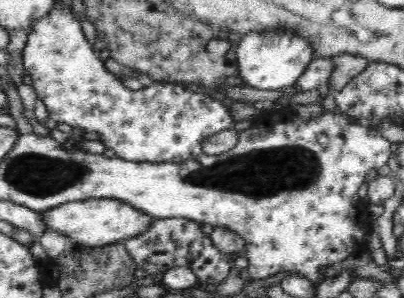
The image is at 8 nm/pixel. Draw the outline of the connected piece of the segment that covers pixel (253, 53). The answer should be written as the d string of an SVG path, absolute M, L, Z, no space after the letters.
M266 29L265 31L248 32L241 37L237 48L239 77L244 85L258 90L280 90L284 86L295 84L314 60L314 44L306 35L300 35L294 29Z

